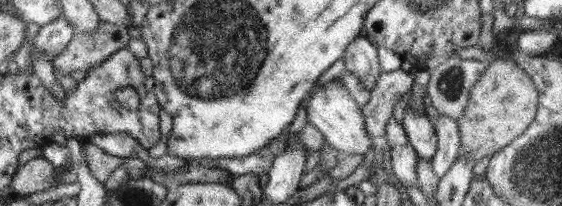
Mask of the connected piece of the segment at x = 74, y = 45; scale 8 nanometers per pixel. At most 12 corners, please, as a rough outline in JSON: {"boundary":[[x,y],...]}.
{"boundary":[[100,21],[92,34],[75,34],[53,58],[70,76],[102,64],[129,46],[128,26]]}

